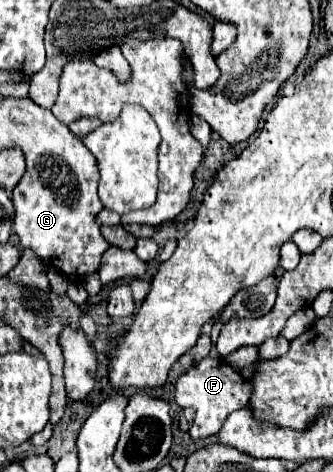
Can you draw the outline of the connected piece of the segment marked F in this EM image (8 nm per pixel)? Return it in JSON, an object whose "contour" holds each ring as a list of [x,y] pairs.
{"contour":[[[205,357],[201,363],[193,365],[189,371],[179,375],[175,387],[177,387],[177,393],[175,393],[177,403],[181,407],[195,407],[195,417],[189,427],[189,435],[193,439],[215,435],[221,429],[221,423],[227,419],[227,415],[247,407],[251,397],[249,381],[243,379],[237,371],[233,371],[219,357]]]}

